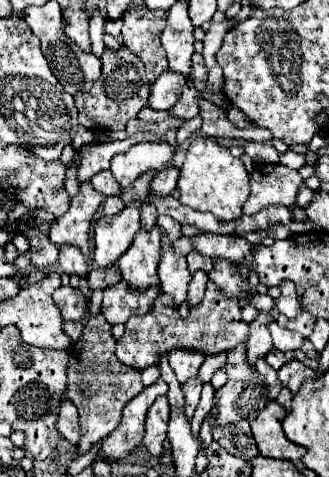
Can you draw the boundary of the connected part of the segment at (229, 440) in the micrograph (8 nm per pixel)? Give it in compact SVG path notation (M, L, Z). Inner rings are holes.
M244 419L228 427L214 427L212 435L214 441L218 441L230 455L242 457L244 461L252 461L258 455L258 447L254 443L250 423Z

